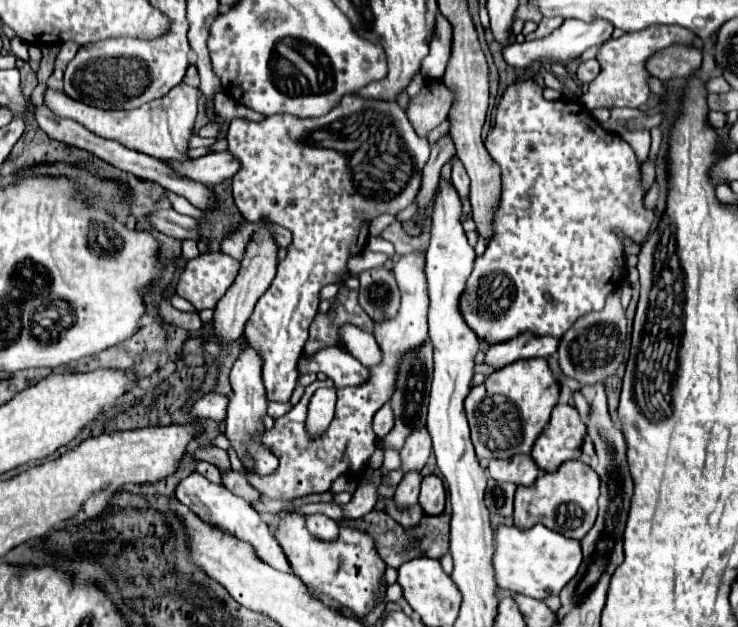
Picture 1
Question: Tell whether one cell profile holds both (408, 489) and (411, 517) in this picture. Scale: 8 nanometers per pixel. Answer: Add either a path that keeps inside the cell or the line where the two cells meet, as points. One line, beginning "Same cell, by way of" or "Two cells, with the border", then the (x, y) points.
Two cells, with the border (393, 498), (395, 506), (399, 510), (409, 509), (410, 507), (414, 507), (414, 505), (419, 504)

